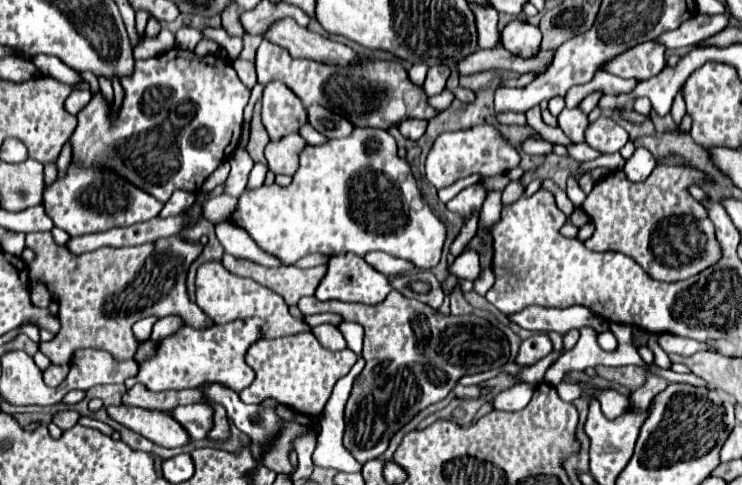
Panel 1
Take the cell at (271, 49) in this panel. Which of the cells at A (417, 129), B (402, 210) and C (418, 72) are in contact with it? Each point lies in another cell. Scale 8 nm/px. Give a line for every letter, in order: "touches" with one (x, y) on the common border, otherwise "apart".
A: touches (413, 118)
B: touches (371, 127)
C: touches (412, 82)

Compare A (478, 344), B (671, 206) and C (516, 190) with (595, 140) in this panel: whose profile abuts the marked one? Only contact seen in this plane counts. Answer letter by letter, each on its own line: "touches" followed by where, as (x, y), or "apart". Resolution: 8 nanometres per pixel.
A: apart
B: apart
C: apart

